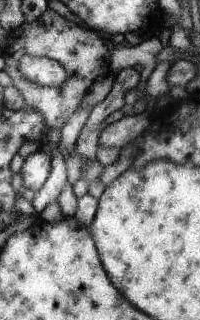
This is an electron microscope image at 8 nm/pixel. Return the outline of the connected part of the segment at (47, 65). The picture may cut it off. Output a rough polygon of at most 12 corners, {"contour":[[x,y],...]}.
{"contour":[[26,55],[18,69],[36,85],[60,86],[69,78],[58,61]]}

